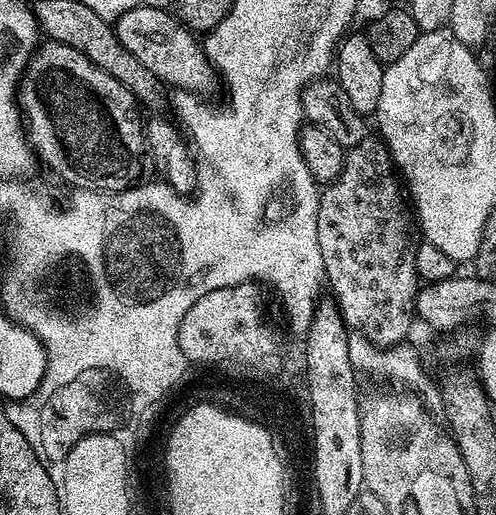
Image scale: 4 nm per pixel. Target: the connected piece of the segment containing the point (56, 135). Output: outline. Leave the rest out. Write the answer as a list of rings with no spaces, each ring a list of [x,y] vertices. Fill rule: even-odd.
[[[48,40],[38,46],[37,52],[23,72],[18,98],[25,118],[29,140],[37,154],[63,181],[75,185],[76,190],[96,189],[102,193],[120,193],[140,180],[147,148],[144,118],[139,118],[141,105],[114,77],[95,66],[81,51]]]

